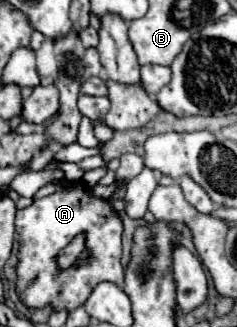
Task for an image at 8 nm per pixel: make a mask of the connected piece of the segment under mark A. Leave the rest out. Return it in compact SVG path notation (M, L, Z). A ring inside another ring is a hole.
M73 184L71 190L57 192L35 200L29 208L17 212L17 240L21 244L19 256L21 262L17 266L17 294L19 300L29 308L43 308L53 304L55 310L67 308L75 310L83 306L93 292L93 288L101 282L123 284L123 266L121 266L121 232L123 224L109 202L93 198L89 186ZM87 232L87 246L91 248L91 262L83 268L57 270L59 250L65 248L75 234Z

